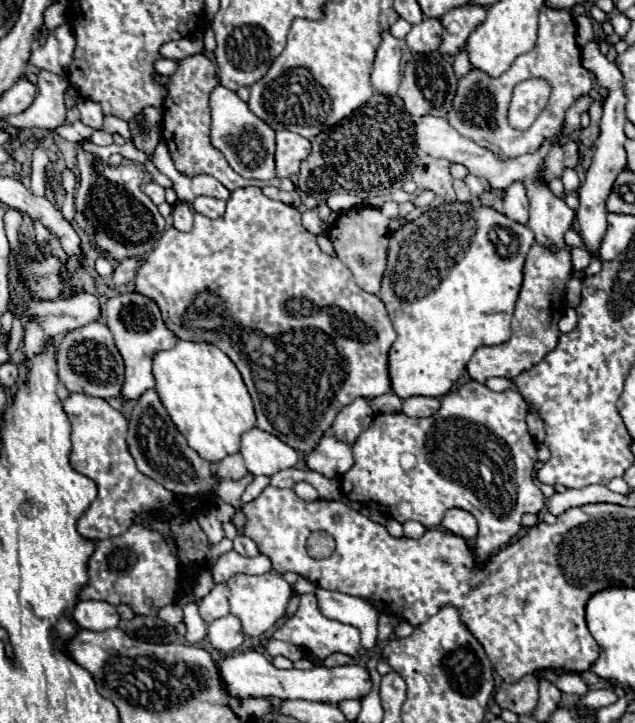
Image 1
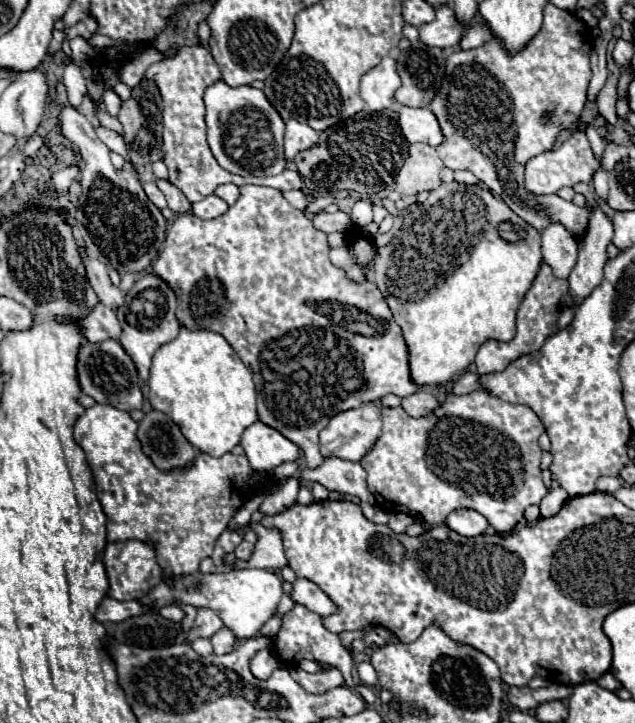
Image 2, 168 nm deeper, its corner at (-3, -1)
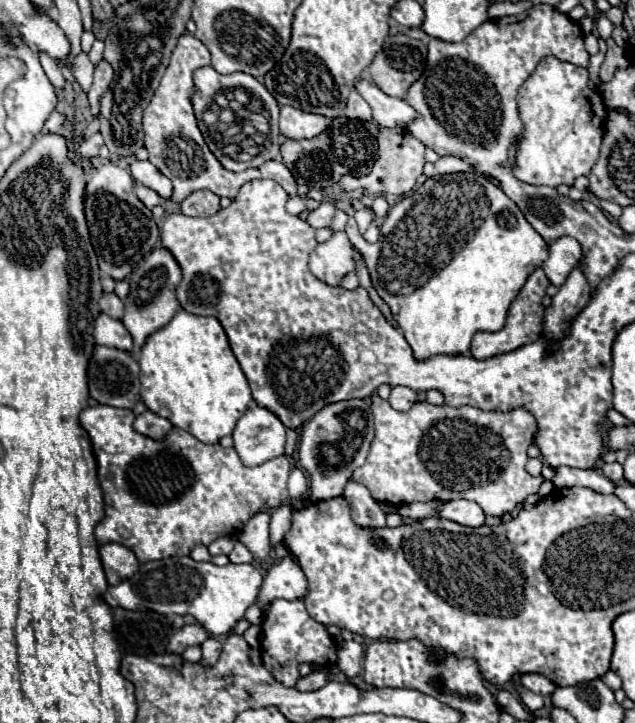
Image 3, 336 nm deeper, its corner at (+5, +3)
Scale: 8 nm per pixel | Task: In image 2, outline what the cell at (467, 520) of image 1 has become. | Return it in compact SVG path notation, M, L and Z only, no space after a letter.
M462 508L462 510L454 510L446 518L446 526L462 536L480 536L488 528L488 522L482 514Z

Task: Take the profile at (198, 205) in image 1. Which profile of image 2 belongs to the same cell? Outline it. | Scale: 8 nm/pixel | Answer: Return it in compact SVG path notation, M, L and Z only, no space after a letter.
M212 194L212 196L206 196L204 200L192 204L192 212L194 212L198 218L202 218L202 220L218 218L218 216L222 216L226 210L228 210L228 204L226 204L222 198L214 196L214 194Z

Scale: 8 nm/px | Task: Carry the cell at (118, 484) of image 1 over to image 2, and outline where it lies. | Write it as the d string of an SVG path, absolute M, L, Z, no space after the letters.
M94 404L86 408L84 414L74 424L74 442L84 450L88 466L94 474L96 494L102 502L102 510L108 516L108 542L118 540L142 540L152 542L156 548L156 560L162 566L164 574L182 576L198 570L200 560L212 554L214 542L228 526L230 518L236 510L252 496L252 488L246 484L252 468L244 456L224 454L222 458L212 458L208 454L200 454L194 460L194 466L188 470L172 470L160 472L150 458L144 456L140 442L136 438L138 424L130 418L128 412L118 410L106 404Z

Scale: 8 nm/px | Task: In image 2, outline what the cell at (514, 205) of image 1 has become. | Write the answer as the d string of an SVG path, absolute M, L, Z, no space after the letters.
M576 130L562 146L556 150L544 152L534 156L526 164L526 176L524 176L524 186L530 194L534 196L544 196L544 194L554 194L562 186L574 186L576 182L590 182L594 170L598 168L598 160L594 158L594 152L590 148L590 142L584 132Z

